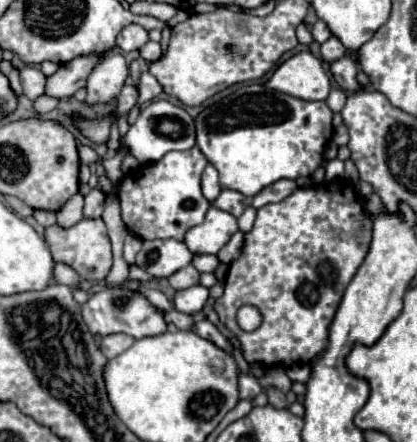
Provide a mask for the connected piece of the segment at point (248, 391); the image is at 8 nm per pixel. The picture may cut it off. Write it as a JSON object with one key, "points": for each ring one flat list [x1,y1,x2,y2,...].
{"points":[[239,375,239,393,241,393,241,399,247,399,251,401,253,397,257,397,261,393,261,385,257,383,257,379,253,375]]}

